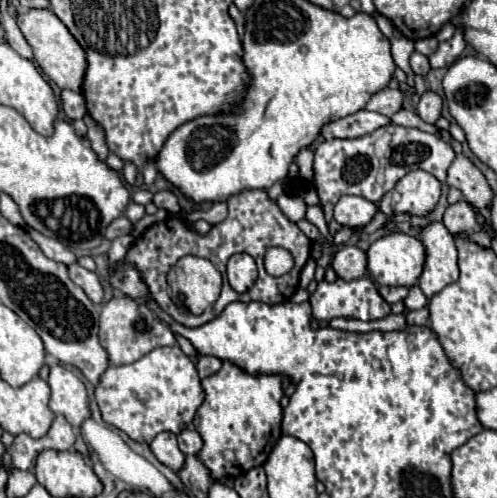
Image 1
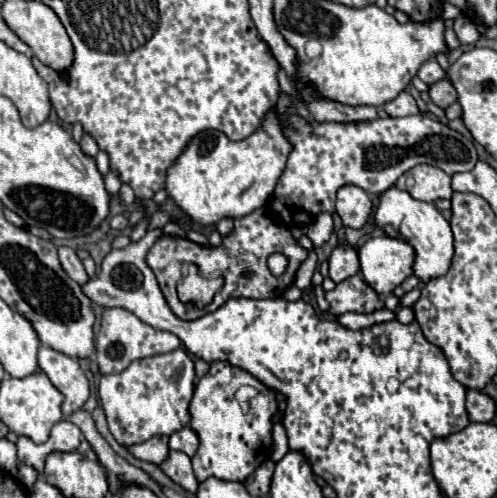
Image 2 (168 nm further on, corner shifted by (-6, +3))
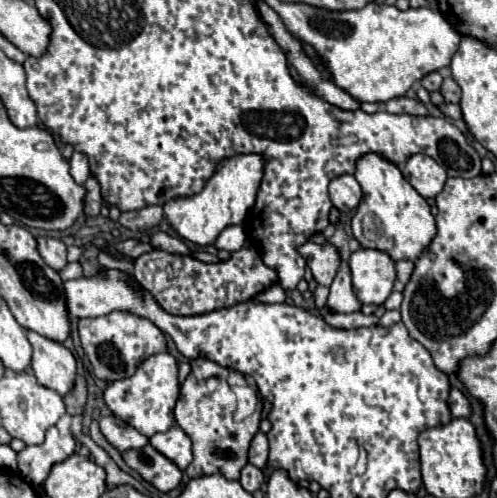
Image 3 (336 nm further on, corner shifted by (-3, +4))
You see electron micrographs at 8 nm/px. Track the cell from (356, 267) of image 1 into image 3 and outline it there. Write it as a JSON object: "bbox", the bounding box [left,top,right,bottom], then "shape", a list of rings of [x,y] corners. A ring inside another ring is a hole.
{"bbox":[299,242,341,286],"shape":[[[307,242],[299,248],[299,254],[305,258],[315,282],[321,286],[331,286],[331,282],[337,274],[339,262],[341,262],[337,248],[331,244],[319,246],[319,244]]]}

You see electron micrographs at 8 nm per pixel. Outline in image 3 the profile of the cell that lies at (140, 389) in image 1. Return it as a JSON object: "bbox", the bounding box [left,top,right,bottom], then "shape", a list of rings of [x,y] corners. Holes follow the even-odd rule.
{"bbox":[105,352,179,436],"shape":[[[169,352],[155,354],[147,358],[131,378],[117,380],[109,384],[105,390],[105,402],[111,412],[139,430],[143,436],[153,436],[157,432],[167,432],[173,420],[173,408],[179,396],[179,380],[177,380],[177,362]]]}

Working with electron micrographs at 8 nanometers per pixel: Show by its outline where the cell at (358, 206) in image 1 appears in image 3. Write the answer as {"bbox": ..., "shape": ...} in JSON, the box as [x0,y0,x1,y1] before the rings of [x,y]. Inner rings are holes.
{"bbox":[329,174,361,212],"shape":[[[341,174],[331,180],[329,196],[335,208],[341,212],[351,212],[361,202],[361,186],[357,184],[353,174]]]}

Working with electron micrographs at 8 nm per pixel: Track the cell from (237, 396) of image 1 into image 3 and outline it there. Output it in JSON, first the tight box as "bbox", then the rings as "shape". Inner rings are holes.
{"bbox":[175,358,261,480],"shape":[[[195,358],[191,360],[191,372],[181,384],[179,400],[175,404],[175,422],[185,430],[185,434],[193,442],[193,462],[185,470],[189,478],[205,476],[205,474],[223,474],[227,480],[239,480],[241,468],[247,464],[247,450],[253,436],[259,430],[261,410],[255,410],[249,418],[235,422],[233,420],[233,400],[229,400],[229,380],[227,368],[207,360]],[[225,450],[235,452],[235,458],[225,456]]]}

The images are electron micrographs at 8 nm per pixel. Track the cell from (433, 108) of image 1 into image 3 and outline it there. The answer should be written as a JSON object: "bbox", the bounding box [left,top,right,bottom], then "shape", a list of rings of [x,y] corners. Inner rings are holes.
{"bbox":[441,76,461,104],"shape":[[[447,76],[443,80],[441,94],[443,94],[445,102],[451,102],[451,104],[459,104],[459,100],[461,100],[461,88],[459,88],[459,84],[451,76]]]}

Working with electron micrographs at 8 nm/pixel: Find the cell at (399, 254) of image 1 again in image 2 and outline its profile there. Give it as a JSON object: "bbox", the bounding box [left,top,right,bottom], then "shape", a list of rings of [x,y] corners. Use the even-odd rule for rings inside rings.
{"bbox":[360,235,414,297],"shape":[[[388,235],[368,239],[360,251],[360,269],[364,281],[382,297],[390,295],[406,277],[412,275],[414,249]]]}

